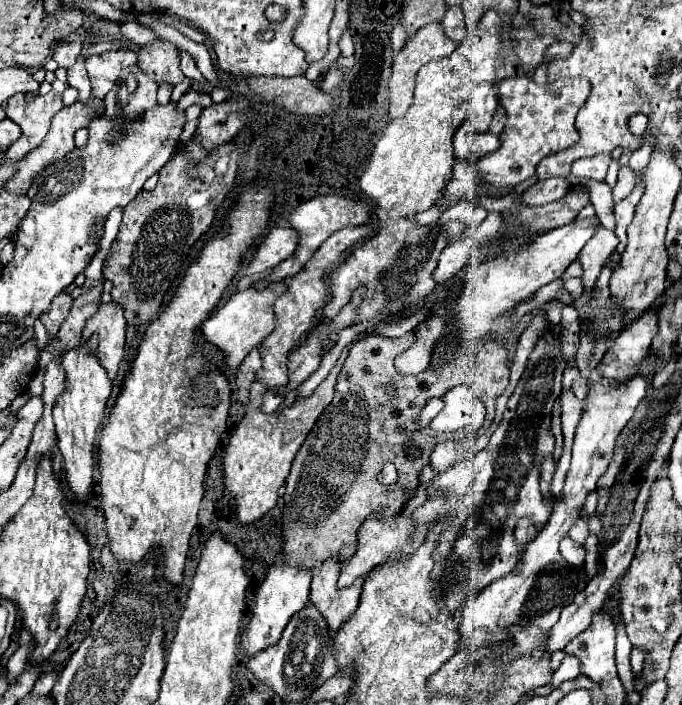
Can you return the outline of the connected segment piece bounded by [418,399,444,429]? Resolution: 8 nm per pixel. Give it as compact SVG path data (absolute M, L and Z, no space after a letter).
M430 399L430 401L426 403L426 407L422 409L420 417L418 417L418 427L420 427L420 429L422 429L422 427L428 427L430 421L440 413L442 407L444 407L442 399Z

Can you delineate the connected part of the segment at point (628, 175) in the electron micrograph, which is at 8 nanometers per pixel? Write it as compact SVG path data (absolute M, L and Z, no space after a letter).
M622 167L622 169L620 169L620 175L618 175L618 183L616 183L616 187L612 189L614 205L616 205L618 201L622 201L624 197L628 197L628 195L632 193L632 189L634 189L634 175L632 175L630 167Z

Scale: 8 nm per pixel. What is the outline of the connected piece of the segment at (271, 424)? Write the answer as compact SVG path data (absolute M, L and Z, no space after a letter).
M349 343L341 352L332 371L328 373L328 377L318 385L318 389L314 391L314 395L310 395L308 399L300 399L296 403L292 403L290 407L286 407L280 415L264 415L260 411L260 397L264 395L266 387L262 387L260 381L254 381L250 387L250 403L246 405L246 415L240 421L240 425L236 427L236 431L232 433L228 447L226 447L226 455L222 459L222 471L224 471L224 491L232 497L232 507L234 507L234 515L238 519L240 525L248 525L254 523L256 519L264 517L278 501L278 489L284 485L288 473L290 473L290 465L302 445L302 441L306 439L306 435L310 433L310 429L314 427L318 415L330 405L332 397L334 397L334 385L336 385L336 377L342 369L343 362L353 343Z

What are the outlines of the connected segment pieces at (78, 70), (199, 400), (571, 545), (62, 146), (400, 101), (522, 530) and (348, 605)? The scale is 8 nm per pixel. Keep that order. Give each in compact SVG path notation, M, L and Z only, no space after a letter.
M78 57L76 63L68 69L68 83L78 91L77 101L85 103L91 94L91 84L84 69L84 57Z
M250 185L242 191L236 205L228 217L226 227L212 237L202 253L196 257L192 267L188 267L184 281L180 283L174 299L168 307L160 311L160 315L146 327L142 343L138 347L138 357L132 365L132 373L126 379L126 385L112 407L108 425L100 435L100 487L102 487L102 511L106 517L106 531L110 541L112 555L122 563L140 561L150 549L158 549L164 567L164 579L170 585L182 585L184 559L189 550L191 533L196 527L200 501L204 495L204 473L206 463L214 457L216 447L222 441L222 433L226 431L228 407L230 407L230 385L228 379L216 371L216 367L198 353L196 335L200 325L218 305L222 293L232 281L234 273L240 267L242 255L254 243L254 239L262 237L268 231L270 207L274 201L272 187Z
M570 537L562 539L562 557L572 565L572 567L580 567L584 563L584 545L572 541Z
M90 99L88 105L74 103L72 107L62 109L58 115L54 115L52 125L50 125L50 131L48 131L48 135L44 137L42 145L38 145L38 149L30 151L28 157L18 163L16 173L14 173L14 175L6 181L6 185L4 185L6 191L8 191L8 193L14 193L14 195L26 193L26 191L30 189L30 185L34 183L34 177L36 177L36 175L40 175L46 167L54 165L54 163L60 161L64 155L68 155L70 151L74 151L74 131L78 131L80 127L86 127L88 121L90 121L92 117L98 117L98 115L102 115L102 101L94 101L94 99Z
M440 23L436 25L426 25L422 27L414 37L410 37L404 45L404 49L394 57L394 65L392 65L392 77L388 81L388 93L390 93L390 107L388 107L388 119L396 119L402 117L406 113L406 107L410 107L412 101L412 91L414 91L414 79L416 73L422 65L426 65L432 59L442 59L448 57L452 51L456 49L456 45L448 38L442 29Z
M522 519L518 525L516 525L516 539L520 543L526 543L526 541L532 541L536 537L536 529L532 527L530 519Z
M332 557L322 563L318 575L314 571L310 583L310 605L322 613L332 633L336 633L342 621L346 621L346 617L350 617L350 613L358 607L358 593L362 591L362 581L364 581L358 579L354 581L354 585L346 589L336 589L338 573L340 573L340 563L336 557Z

